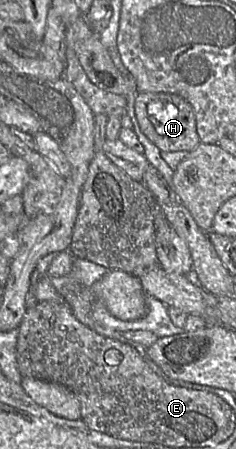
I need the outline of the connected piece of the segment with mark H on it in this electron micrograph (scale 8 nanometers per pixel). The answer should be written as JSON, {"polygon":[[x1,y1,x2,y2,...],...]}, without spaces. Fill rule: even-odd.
{"polygon":[[138,93,134,111,141,131,162,152,193,151,200,143,196,118,191,104,183,97,171,93]]}

